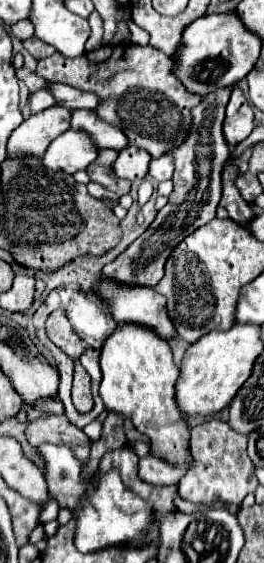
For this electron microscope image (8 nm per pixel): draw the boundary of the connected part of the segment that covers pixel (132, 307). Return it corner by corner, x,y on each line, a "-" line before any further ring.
97,279
95,287
109,305
117,323
139,323
147,325
153,333
171,341
177,331
165,311
165,297
153,289
139,289
117,285
109,279

